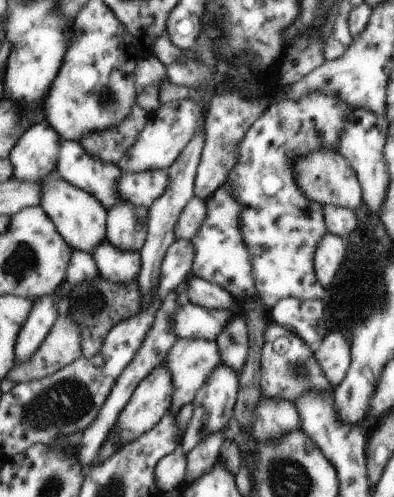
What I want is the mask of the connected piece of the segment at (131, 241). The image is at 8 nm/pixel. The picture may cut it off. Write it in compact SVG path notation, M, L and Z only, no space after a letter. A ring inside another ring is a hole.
M129 201L119 202L109 212L106 240L123 252L140 253L148 233L148 210Z

